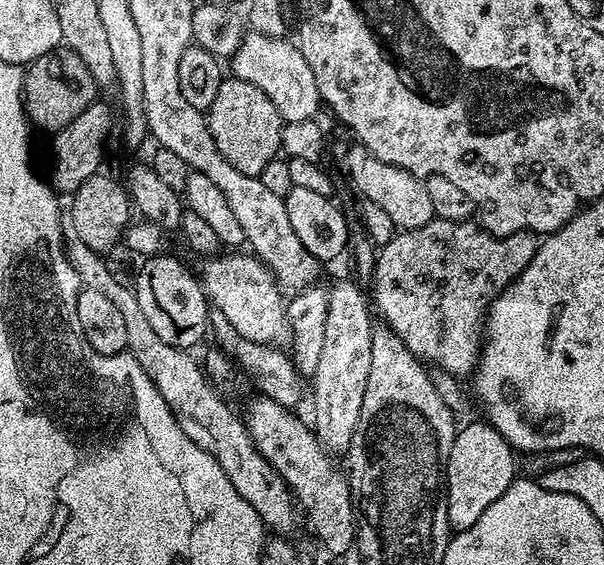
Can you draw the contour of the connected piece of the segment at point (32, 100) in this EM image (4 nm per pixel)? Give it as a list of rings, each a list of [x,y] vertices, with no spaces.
[[[66,47],[46,51],[24,69],[24,115],[33,126],[55,135],[66,123],[74,123],[97,100],[98,87],[82,59]]]

